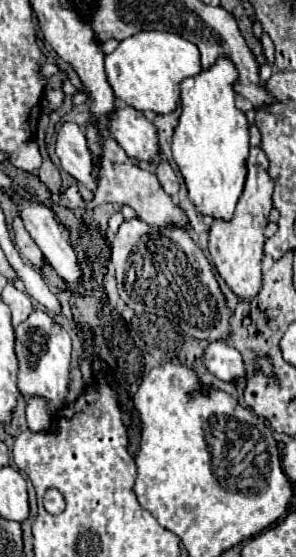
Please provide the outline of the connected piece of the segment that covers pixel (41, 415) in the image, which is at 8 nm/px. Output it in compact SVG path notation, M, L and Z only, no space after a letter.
M31 398L27 402L27 424L29 424L29 430L33 432L45 432L51 426L51 418L45 410L43 400Z

